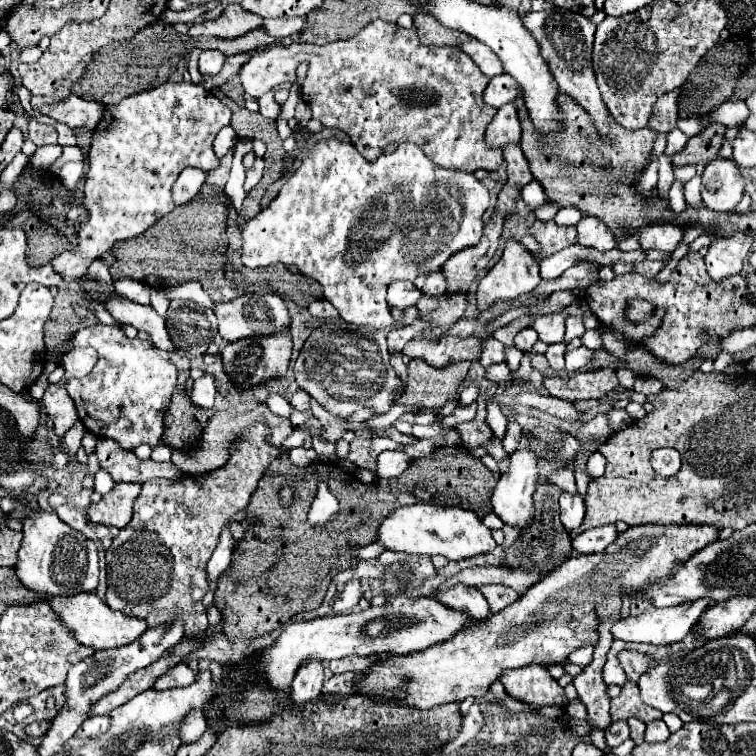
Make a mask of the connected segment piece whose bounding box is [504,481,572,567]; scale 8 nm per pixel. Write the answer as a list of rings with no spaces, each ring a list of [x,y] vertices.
[[[550,481],[538,483],[536,493],[534,493],[536,513],[534,513],[532,527],[526,531],[526,535],[522,533],[516,539],[516,543],[506,551],[504,565],[508,565],[508,567],[532,567],[532,565],[540,565],[546,561],[552,561],[554,565],[564,563],[566,555],[570,555],[570,551],[572,551],[572,543],[570,543],[570,535],[566,533],[566,529],[560,523],[560,509],[558,509],[560,493],[562,493],[560,487],[550,483]]]

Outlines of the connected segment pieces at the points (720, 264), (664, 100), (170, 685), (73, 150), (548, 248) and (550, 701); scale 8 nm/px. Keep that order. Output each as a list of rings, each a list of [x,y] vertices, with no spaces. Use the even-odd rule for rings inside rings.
[[[734,233],[734,235],[718,237],[716,241],[712,241],[704,257],[708,275],[714,281],[720,281],[724,277],[740,273],[744,267],[744,261],[748,259],[752,243],[754,243],[752,233]]]
[[[676,89],[672,93],[666,93],[666,95],[658,97],[658,101],[652,107],[652,117],[648,121],[650,129],[654,129],[656,133],[670,133],[672,129],[676,129],[678,95],[680,95],[680,91]]]
[[[178,665],[178,667],[172,667],[168,671],[168,675],[162,675],[158,681],[156,681],[156,689],[174,689],[174,687],[188,687],[196,681],[192,669],[188,665]]]
[[[64,147],[64,155],[56,163],[58,167],[62,167],[68,161],[82,161],[82,159],[84,159],[84,153],[80,151],[80,147]]]
[[[536,219],[530,225],[530,233],[540,243],[540,251],[534,253],[534,261],[538,261],[538,263],[542,259],[550,257],[552,253],[576,243],[576,227],[560,227],[554,221],[542,223]]]
[[[522,667],[518,671],[502,673],[502,685],[508,695],[526,701],[532,707],[566,705],[564,687],[548,673],[548,667]]]

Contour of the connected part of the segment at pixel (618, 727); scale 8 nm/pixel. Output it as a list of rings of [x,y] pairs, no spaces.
[[[626,720],[613,722],[604,730],[606,744],[614,748],[629,738],[629,726]]]

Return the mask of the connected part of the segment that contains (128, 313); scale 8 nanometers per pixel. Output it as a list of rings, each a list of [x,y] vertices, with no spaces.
[[[112,297],[104,303],[104,307],[110,311],[110,315],[122,323],[122,325],[132,325],[140,331],[146,331],[150,335],[150,341],[154,347],[172,351],[174,343],[168,337],[168,329],[164,323],[164,317],[160,317],[152,307],[138,305],[130,299],[124,297]]]

